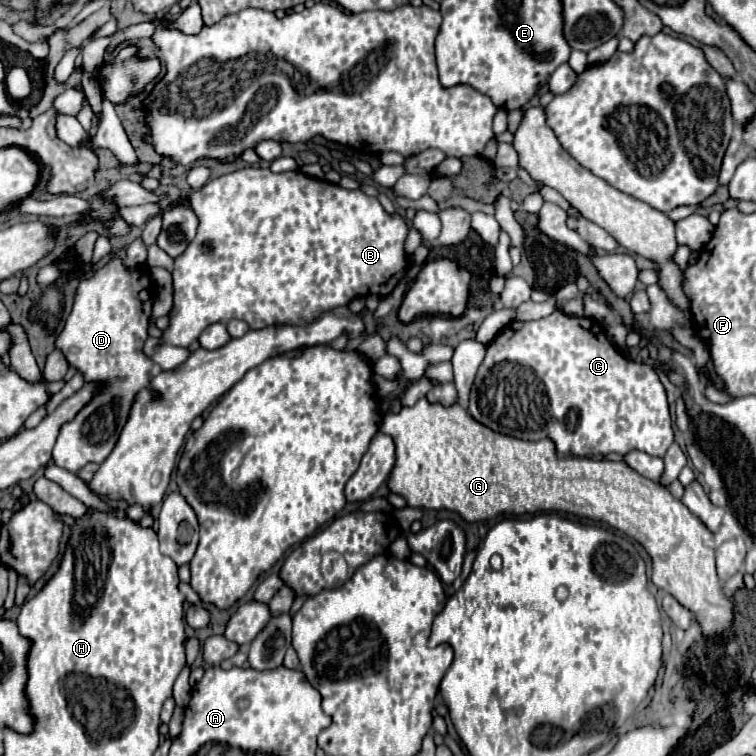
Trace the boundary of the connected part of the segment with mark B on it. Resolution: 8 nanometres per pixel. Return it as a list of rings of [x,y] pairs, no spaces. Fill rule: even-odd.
[[[248,166],[244,170],[236,170],[232,174],[226,174],[226,176],[210,180],[200,190],[190,192],[186,198],[188,198],[190,208],[198,216],[200,226],[198,226],[196,238],[190,242],[186,252],[180,258],[174,260],[174,272],[172,272],[172,276],[174,276],[174,306],[170,310],[170,328],[164,332],[164,338],[162,338],[164,344],[186,348],[194,340],[198,340],[200,332],[204,328],[208,328],[210,324],[228,322],[232,318],[248,322],[248,326],[252,330],[266,328],[266,326],[272,326],[272,324],[308,324],[320,312],[344,306],[344,304],[348,304],[354,298],[360,298],[360,296],[386,298],[388,294],[392,294],[396,284],[406,274],[408,258],[406,258],[406,254],[402,250],[402,244],[406,240],[408,228],[406,228],[404,220],[400,216],[386,214],[386,210],[382,208],[378,198],[372,198],[372,196],[368,196],[368,194],[364,194],[360,190],[346,190],[346,188],[340,188],[338,184],[330,184],[326,180],[310,178],[310,176],[306,176],[300,170],[288,170],[288,172],[274,174],[270,168]]]

